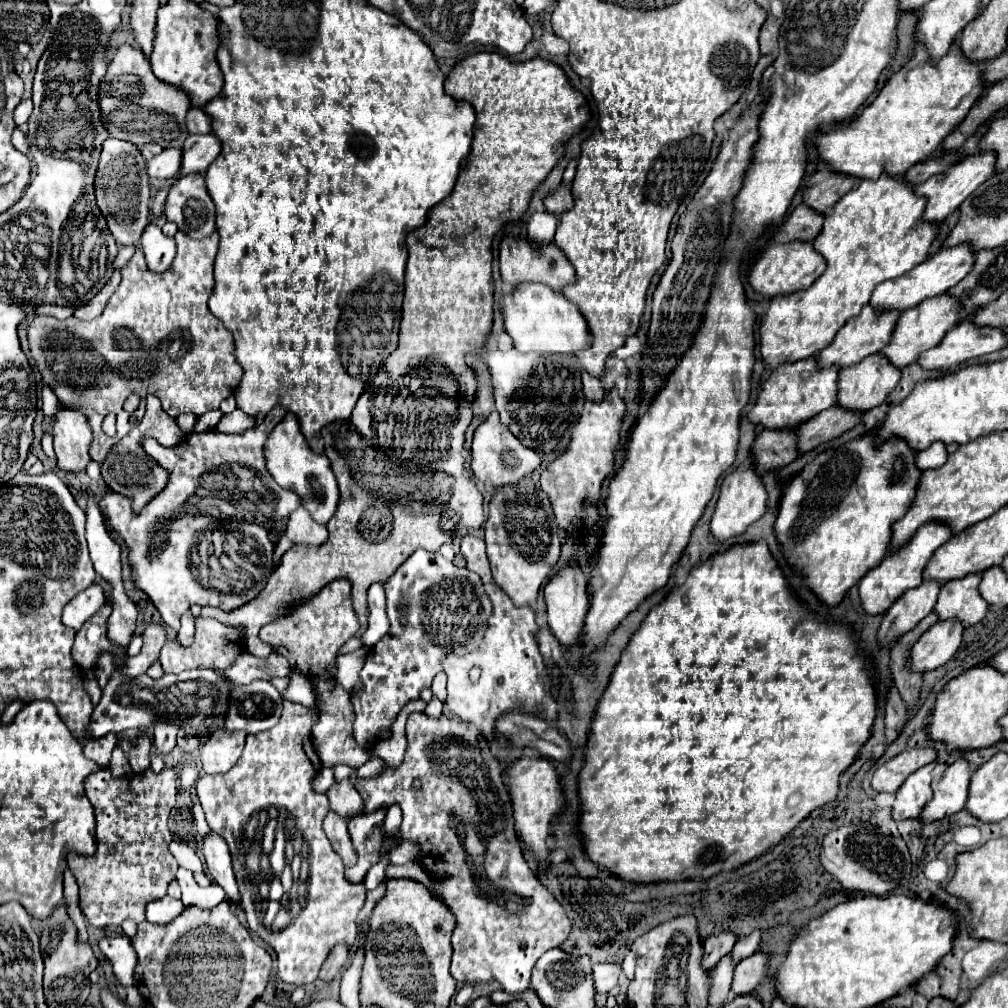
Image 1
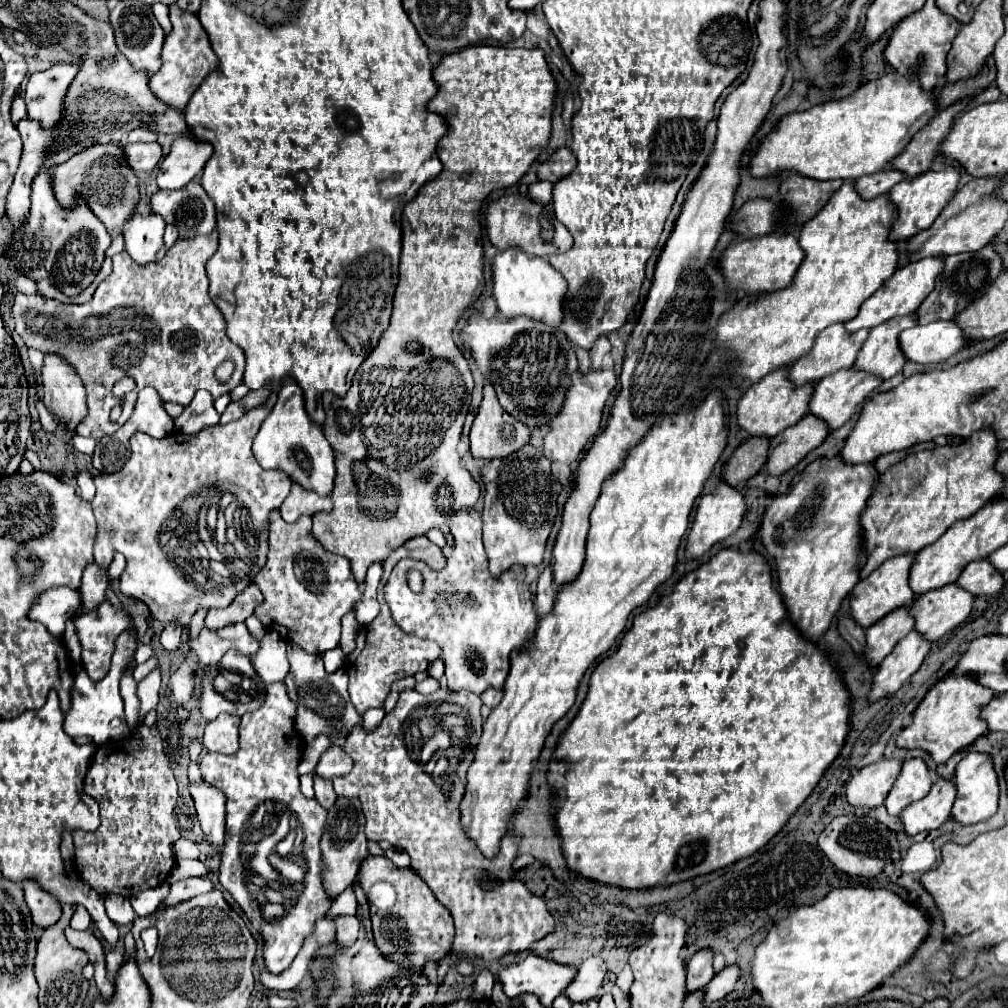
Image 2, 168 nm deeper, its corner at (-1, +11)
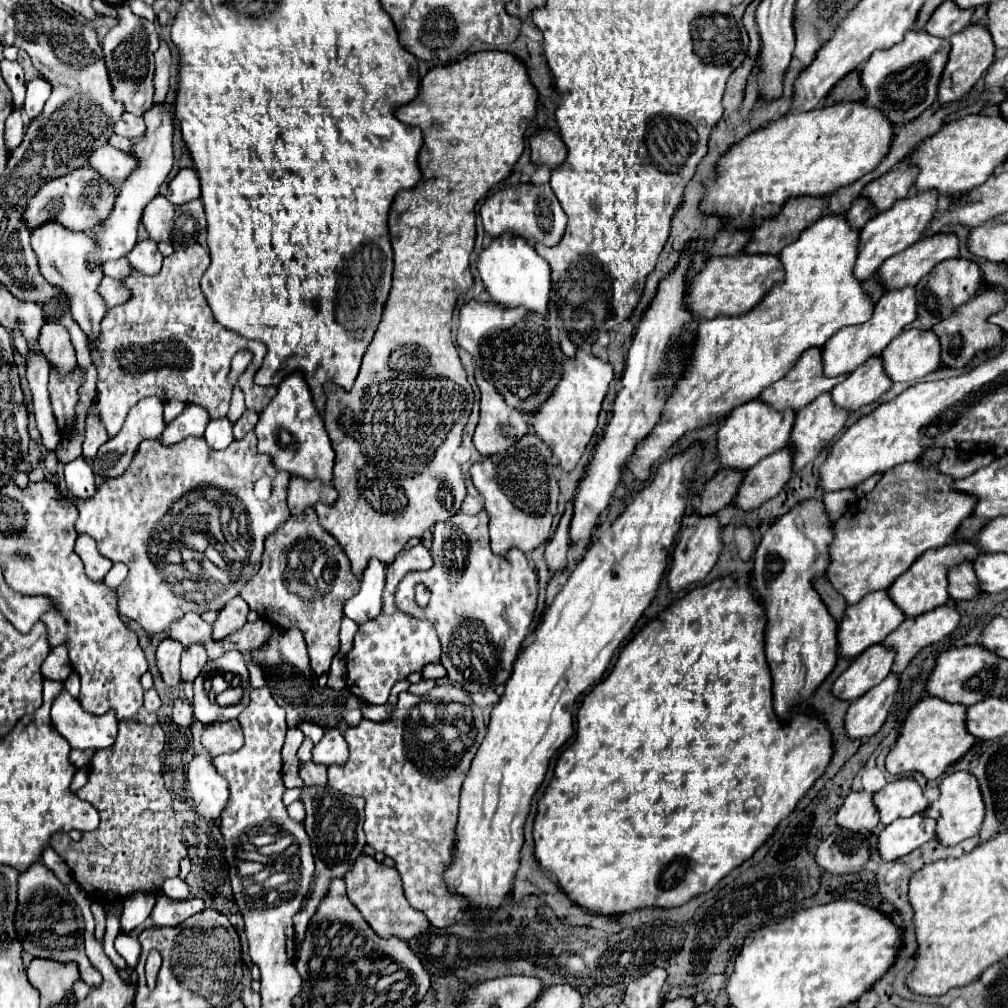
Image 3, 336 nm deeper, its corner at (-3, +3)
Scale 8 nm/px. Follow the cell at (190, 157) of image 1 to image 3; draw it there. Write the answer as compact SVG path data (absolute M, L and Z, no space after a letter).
M191 167L179 169L179 173L177 173L177 175L171 179L171 183L167 185L165 197L167 197L173 205L183 205L183 203L189 203L189 201L201 197L197 171L191 169Z

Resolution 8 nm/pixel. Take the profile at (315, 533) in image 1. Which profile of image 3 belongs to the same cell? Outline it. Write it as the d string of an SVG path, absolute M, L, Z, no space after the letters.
M291 477L287 503L293 517L299 517L303 509L313 507L315 503L333 505L335 501L337 501L337 491L333 485L323 485L319 479L305 481L301 477Z

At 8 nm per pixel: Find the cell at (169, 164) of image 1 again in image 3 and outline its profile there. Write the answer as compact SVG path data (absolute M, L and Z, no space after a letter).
M103 145L93 151L93 155L87 161L89 167L101 173L101 177L109 181L123 181L131 169L135 169L135 157L131 153L115 149L111 145Z

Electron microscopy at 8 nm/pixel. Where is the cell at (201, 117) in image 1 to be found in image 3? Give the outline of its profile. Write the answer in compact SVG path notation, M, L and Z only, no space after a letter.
M125 113L123 119L119 119L115 125L115 133L121 137L127 137L131 141L143 137L145 131L147 131L147 127L145 127L143 117L135 117L133 113Z

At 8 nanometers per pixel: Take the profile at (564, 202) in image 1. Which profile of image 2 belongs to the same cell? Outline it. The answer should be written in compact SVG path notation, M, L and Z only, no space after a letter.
M559 147L545 163L539 165L537 177L555 183L561 177L565 177L567 173L571 173L575 169L575 165L577 165L577 161L575 161L575 155L571 153L571 149L569 147Z

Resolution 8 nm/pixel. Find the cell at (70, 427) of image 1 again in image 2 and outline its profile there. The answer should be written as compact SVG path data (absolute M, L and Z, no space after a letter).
M45 353L41 369L45 405L61 417L61 423L75 433L77 421L85 417L85 387L69 361L57 353Z

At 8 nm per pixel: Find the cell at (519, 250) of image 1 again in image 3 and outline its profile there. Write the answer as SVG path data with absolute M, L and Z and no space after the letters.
M529 183L529 185L505 187L493 193L491 197L487 197L479 213L483 219L483 227L491 239L499 237L499 233L509 231L509 233L519 233L529 245L537 245L537 243L543 243L547 247L557 245L567 225L567 217L549 185L539 187L539 185Z

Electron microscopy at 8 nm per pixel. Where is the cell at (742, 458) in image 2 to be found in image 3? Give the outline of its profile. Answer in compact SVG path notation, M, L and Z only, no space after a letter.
M721 469L701 493L701 507L697 509L699 515L713 515L721 511L723 507L731 505L735 499L735 493L739 491L739 485L743 481L745 473L739 469Z

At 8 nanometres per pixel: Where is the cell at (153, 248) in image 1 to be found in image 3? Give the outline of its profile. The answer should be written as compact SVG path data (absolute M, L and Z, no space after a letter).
M151 239L139 241L131 253L127 253L127 261L131 263L133 269L145 273L145 275L155 275L161 269L163 255L157 249L157 243Z

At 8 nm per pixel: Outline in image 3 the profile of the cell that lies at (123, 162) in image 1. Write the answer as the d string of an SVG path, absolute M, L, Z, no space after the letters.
M85 165L59 179L47 181L41 187L41 191L29 201L23 217L31 229L43 225L45 221L57 221L71 231L95 229L107 219L107 213L111 213L111 205L115 205L115 193L117 189L111 181L107 181L105 177L99 177L95 169Z

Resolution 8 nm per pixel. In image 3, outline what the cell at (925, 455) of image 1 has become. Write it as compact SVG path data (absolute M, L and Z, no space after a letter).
M841 489L841 491L831 491L831 493L823 495L823 503L833 521L837 521L847 511L851 501L855 501L855 499L857 499L855 489Z

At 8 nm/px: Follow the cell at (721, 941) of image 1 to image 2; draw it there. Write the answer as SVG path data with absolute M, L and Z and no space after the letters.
M703 949L691 957L687 963L687 993L695 993L699 989L705 989L707 983L713 979L713 953L709 949Z

